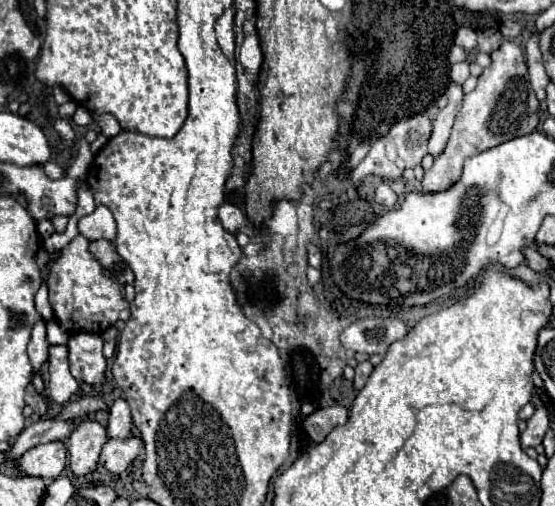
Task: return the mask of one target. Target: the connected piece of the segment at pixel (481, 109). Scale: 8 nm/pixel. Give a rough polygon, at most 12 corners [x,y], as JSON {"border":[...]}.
{"border":[[502,42],[464,96],[424,190],[538,126],[522,48]]}

